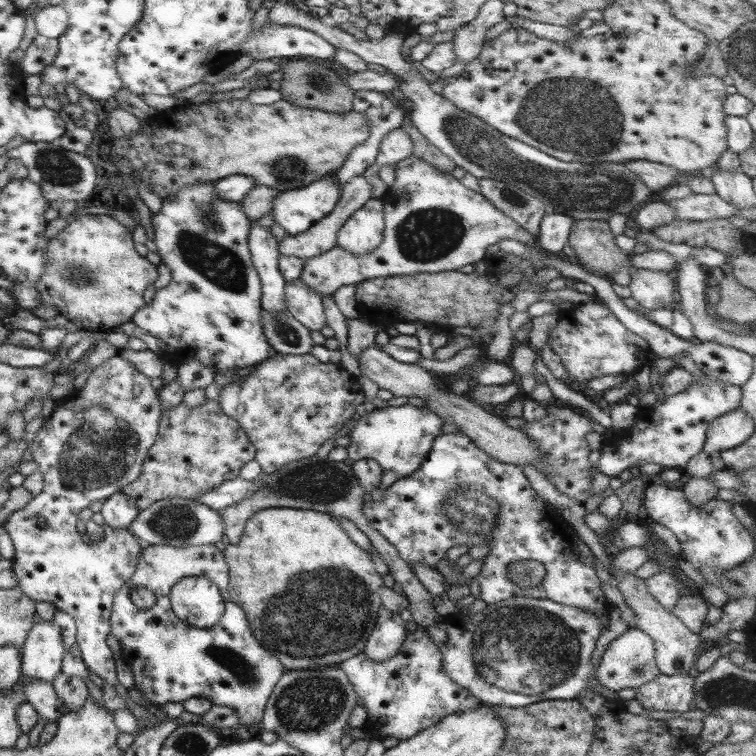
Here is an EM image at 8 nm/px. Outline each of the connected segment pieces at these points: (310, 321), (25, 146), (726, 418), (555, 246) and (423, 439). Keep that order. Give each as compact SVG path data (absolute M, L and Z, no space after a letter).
M298 278L285 284L287 313L300 322L310 332L319 331L325 326L322 297L307 288Z
M23 141L17 147L7 150L4 156L8 163L17 162L27 169L26 178L39 186L43 198L46 198L49 202L51 200L79 202L95 190L93 184L95 184L96 173L91 160L81 154L65 150L59 145L51 145L50 142Z
M739 408L721 414L709 423L702 451L713 456L721 450L735 448L751 436L754 428L753 418Z
M545 213L540 220L537 245L548 253L559 254L568 242L573 219L564 214Z
M406 402L391 404L376 408L371 412L364 412L354 421L350 431L345 434L346 458L348 462L373 459L381 470L391 470L399 476L405 477L415 472L427 456L433 439L440 435L443 421L427 406L415 407Z

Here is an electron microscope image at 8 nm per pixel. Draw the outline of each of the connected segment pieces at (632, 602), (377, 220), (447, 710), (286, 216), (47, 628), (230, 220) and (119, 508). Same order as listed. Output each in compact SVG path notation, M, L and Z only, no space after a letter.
M613 575L617 590L623 595L624 602L630 607L636 616L635 628L643 631L647 637L653 640L655 650L655 664L660 674L687 675L693 667L695 652L701 642L697 633L691 632L680 620L675 618L669 610L665 610L657 600L647 593L643 580L629 575Z
M381 198L365 201L340 226L335 244L353 254L365 254L373 250L384 232L384 214Z
M417 626L414 632L407 632L399 651L383 662L371 662L361 652L337 665L347 675L355 695L363 701L366 721L360 728L368 733L369 738L381 740L391 736L402 741L435 725L448 714L477 705L488 706L471 696L463 686L455 684L443 672L440 667L442 656L423 629Z
M333 173L323 176L307 186L277 193L271 201L270 212L273 214L273 222L279 224L287 235L293 236L305 232L311 225L314 225L333 210L335 203L339 200L339 188Z
M52 621L33 623L29 629L20 658L20 676L51 682L61 670L63 644L61 628Z
M215 181L197 182L183 186L161 200L159 212L153 214L150 223L160 264L169 268L171 281L155 290L151 302L141 304L130 322L165 344L163 355L168 357L171 365L178 366L187 360L195 360L214 374L223 374L227 370L259 364L271 358L276 350L265 340L259 323L260 280L247 246L250 221L237 202L217 198L213 187Z
M119 491L104 501L99 514L103 517L103 523L109 527L127 529L138 516L136 503Z

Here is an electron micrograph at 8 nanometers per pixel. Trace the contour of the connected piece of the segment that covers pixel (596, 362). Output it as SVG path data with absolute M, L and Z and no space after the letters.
M597 301L587 304L574 304L566 312L558 312L557 324L553 328L549 328L546 342L551 344L549 348L560 358L561 364L567 371L568 380L579 382L580 385L591 380L591 378L599 378L599 376L606 374L631 376L643 365L649 364L647 342L623 326L603 303Z

